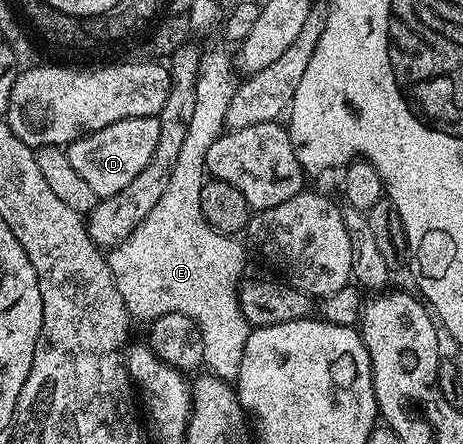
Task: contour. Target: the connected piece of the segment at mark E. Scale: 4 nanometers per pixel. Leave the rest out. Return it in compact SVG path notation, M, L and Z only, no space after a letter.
M204 49L200 54L200 70L198 71L198 79L196 80L196 99L194 101L194 115L190 115L190 123L186 127L186 139L182 139L182 149L178 151L178 159L174 163L174 167L170 171L170 183L166 187L166 192L162 194L162 199L158 199L158 204L154 206L154 211L150 211L150 215L146 215L146 219L142 219L142 223L138 223L138 227L134 227L134 231L126 239L122 239L122 243L111 246L107 250L106 256L108 266L114 275L114 283L118 287L118 295L122 295L122 303L126 303L128 308L129 318L136 317L143 323L150 323L155 317L162 315L170 315L177 313L178 315L186 315L190 319L194 319L194 323L202 331L202 339L204 340L204 365L209 369L211 376L221 377L223 381L229 383L235 382L238 375L238 367L242 363L242 351L246 347L246 339L250 332L250 326L246 318L242 315L242 307L240 306L240 287L244 273L244 253L246 249L243 244L240 245L235 236L227 233L219 233L214 227L210 227L210 223L206 223L206 219L202 215L202 187L206 180L206 170L204 168L204 160L206 159L206 151L210 151L210 143L214 143L220 138L221 133L225 132L226 126L226 111L230 108L230 99L234 95L238 84L238 73L234 68L234 61L231 56L228 57L220 49Z

